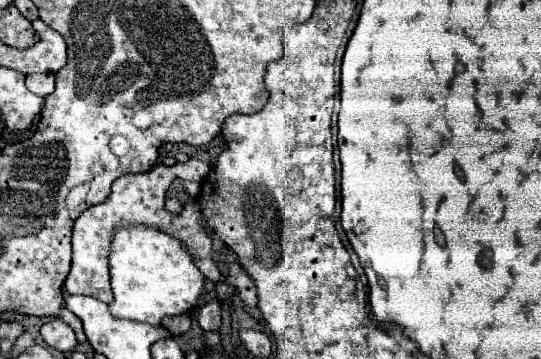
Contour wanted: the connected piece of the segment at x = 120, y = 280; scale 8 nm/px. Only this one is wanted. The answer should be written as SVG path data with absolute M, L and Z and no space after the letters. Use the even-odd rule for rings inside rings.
M124 227L114 233L110 275L114 291L112 315L150 325L160 325L166 315L188 313L204 289L204 277L186 245L152 227Z

